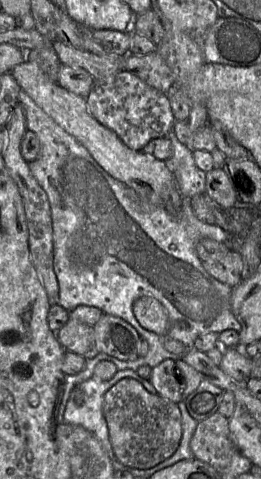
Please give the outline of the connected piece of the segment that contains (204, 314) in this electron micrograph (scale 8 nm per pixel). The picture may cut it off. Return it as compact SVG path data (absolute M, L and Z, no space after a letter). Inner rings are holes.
M22 90L18 103L25 109L27 130L34 132L40 141L40 153L35 160L28 163L28 166L32 176L45 191L51 209L53 266L59 285L58 304L68 311L79 305L93 306L104 314L120 317L133 326L139 336L143 336L148 343L148 352L144 357L138 357L133 361L120 361L115 357L98 353L96 357L86 359L83 370L78 374L65 376L59 406L60 416L64 414L73 388L92 377L94 367L99 361L110 361L118 370L136 371L143 365L153 368L165 359L174 361L182 359L194 349L194 341L199 334L207 332L219 334L230 329L239 332L241 325L231 308L233 288L212 277L204 269L196 252L196 244L201 238L225 242L232 235L217 225L196 218L191 208L191 197L182 197L181 208L176 214L163 206L151 205L133 188L106 172L82 144L59 126ZM142 296L151 296L165 307L169 318L166 334L157 335L138 323L132 305ZM179 322L186 322L186 328L180 327Z

